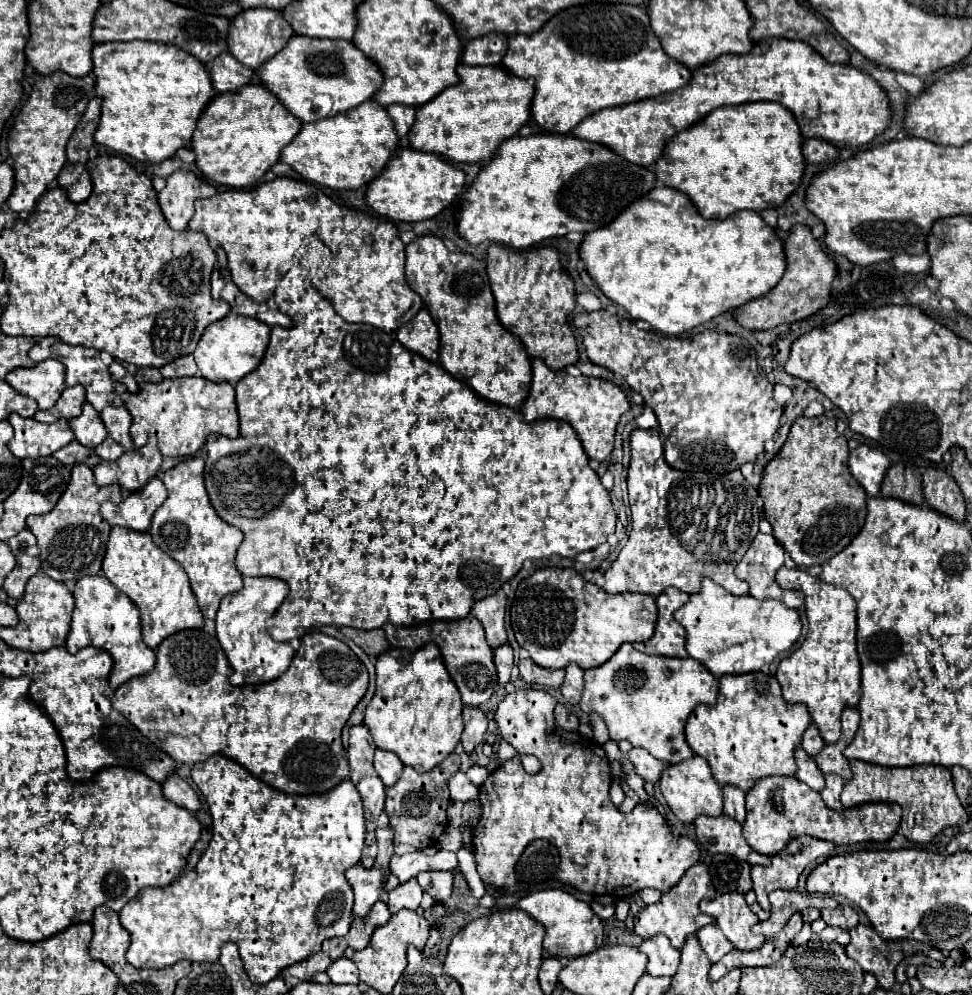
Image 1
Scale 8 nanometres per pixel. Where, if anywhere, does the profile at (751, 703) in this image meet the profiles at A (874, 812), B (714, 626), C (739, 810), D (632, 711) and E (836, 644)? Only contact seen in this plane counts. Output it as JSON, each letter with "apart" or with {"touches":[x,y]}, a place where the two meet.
{"A":{"touches":[770,775]},"B":{"touches":[742,673]},"C":{"touches":[735,787]},"D":{"touches":[691,713]},"E":{"touches":[792,702]}}

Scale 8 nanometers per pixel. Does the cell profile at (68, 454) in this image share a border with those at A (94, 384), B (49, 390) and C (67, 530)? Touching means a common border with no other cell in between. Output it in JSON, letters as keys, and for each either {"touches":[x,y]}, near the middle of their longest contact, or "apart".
{"A":"apart","B":"apart","C":{"touches":[82,463]}}

